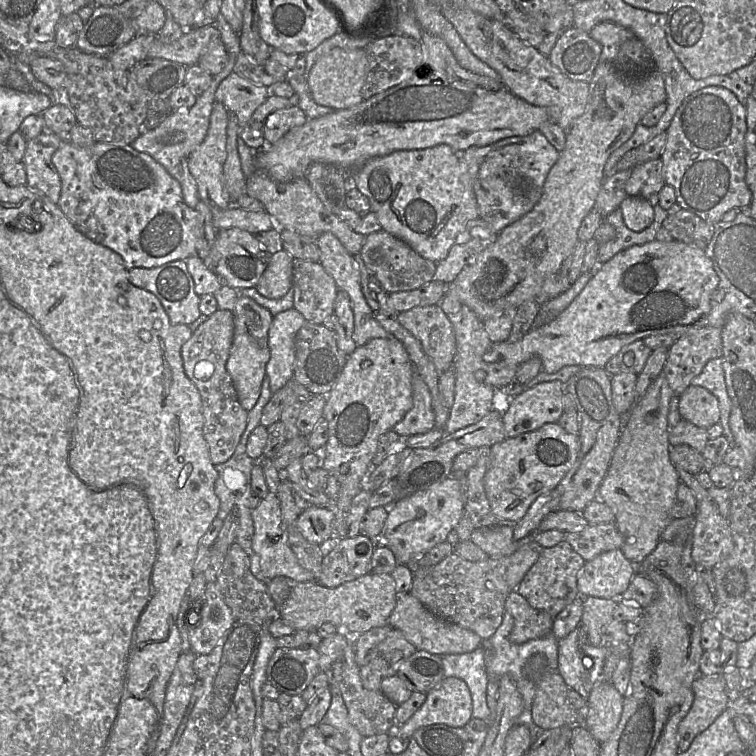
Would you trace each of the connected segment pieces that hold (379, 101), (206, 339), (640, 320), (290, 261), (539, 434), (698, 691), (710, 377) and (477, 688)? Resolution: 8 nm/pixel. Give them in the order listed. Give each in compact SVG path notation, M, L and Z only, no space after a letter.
M424 31L421 42L423 62L411 78L353 107L308 119L305 124L292 128L276 143L254 151L256 168L265 171L277 182L290 182L305 178L306 171L313 162L335 164L351 171L371 158L398 150L447 144L462 153L472 146L486 146L504 138L526 136L537 131L542 123L551 121L546 108L529 104L515 96L500 78L492 79L462 68L442 38Z
M218 309L195 330L182 346L182 360L187 377L197 387L202 400L204 415L204 437L211 460L217 465L226 462L240 443L247 423L249 411L238 398L226 364L234 337L234 313Z
M653 240L639 246L632 246L619 252L603 265L598 265L598 268L594 271L591 279L588 281L584 289L556 318L538 328L531 328L529 332L517 342L509 342L506 340L503 342L492 343L492 345L483 355L483 360L491 363L505 361L507 363L520 365L528 361L531 357L538 356L542 362L542 371L547 373L557 372L562 367L569 365L578 365L581 367L605 367L607 362L613 356L615 356L622 347L636 340L658 334L675 334L677 336L683 336L689 331L696 331L702 327L708 326L708 316L711 309L710 299L718 284L719 277L714 270L711 259L706 255L703 249L695 248L676 240L671 242L660 242L658 240Z
M284 249L273 254L256 286L258 292L269 299L284 297L293 286L294 262L295 259Z
M558 422L494 444L484 487L491 510L504 523L515 524L541 495L556 488L575 463L581 447L579 435L566 432Z
M698 676L693 684L693 704L678 725L679 751L686 751L694 738L706 730L729 706L732 695L723 677Z
M722 357L709 360L702 372L692 379L690 385L702 386L718 398L720 409L719 423L723 427L722 436L728 440L731 447L735 446L734 436L729 424L732 402L726 387Z
M483 647L464 654L442 655L445 677L456 677L467 684L472 696L472 717L489 721L491 711L487 704L489 676Z

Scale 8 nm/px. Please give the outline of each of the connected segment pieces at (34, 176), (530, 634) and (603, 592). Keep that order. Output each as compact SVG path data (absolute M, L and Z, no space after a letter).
M44 131L27 142L23 158L27 173L26 185L38 190L57 204L61 195L61 179L53 165L52 155L64 138Z
M517 591L508 595L505 610L514 618L510 640L515 644L523 644L552 633L555 618L545 611L533 608Z
M610 550L586 561L577 580L580 596L620 599L636 574L637 566L621 550Z

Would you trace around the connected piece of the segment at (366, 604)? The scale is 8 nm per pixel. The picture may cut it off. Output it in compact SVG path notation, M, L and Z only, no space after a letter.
M368 573L335 588L325 587L318 581L299 582L279 607L279 617L296 631L317 630L322 624L331 622L353 638L372 628L388 625L397 598L395 580L385 573Z

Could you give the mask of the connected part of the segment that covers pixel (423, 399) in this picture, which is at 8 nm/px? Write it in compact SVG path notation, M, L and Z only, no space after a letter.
M416 372L412 378L412 398L412 408L393 427L402 438L426 433L435 427L431 393L427 384Z

